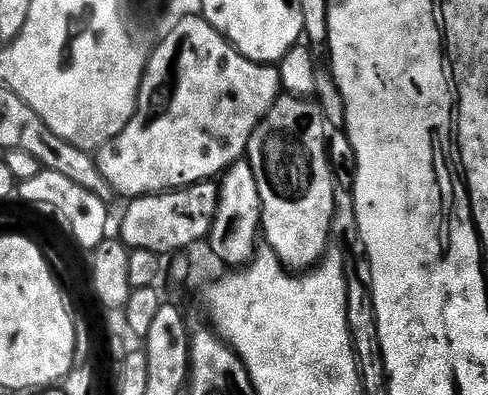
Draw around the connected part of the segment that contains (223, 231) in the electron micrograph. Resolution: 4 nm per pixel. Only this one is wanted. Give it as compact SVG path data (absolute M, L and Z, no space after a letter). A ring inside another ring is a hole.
M248 161L234 162L225 171L219 182L216 216L213 218L212 228L209 230L207 245L211 248L219 248L218 263L233 266L236 262L241 264L254 259L255 243L261 228L261 202L259 187L255 182L255 174ZM233 226L239 228L239 232L233 238Z

